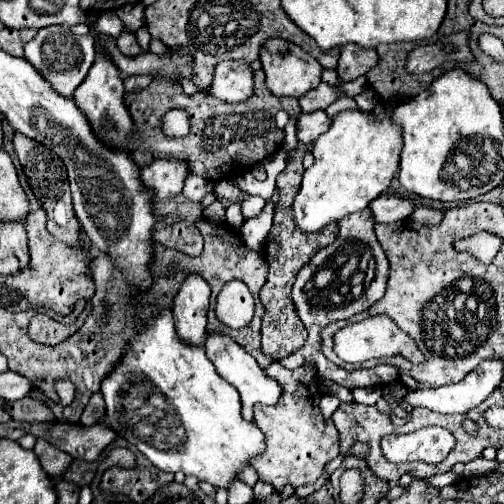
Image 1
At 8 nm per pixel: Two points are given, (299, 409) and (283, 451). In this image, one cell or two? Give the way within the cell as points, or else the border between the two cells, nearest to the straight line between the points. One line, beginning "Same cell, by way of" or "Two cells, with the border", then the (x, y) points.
Same cell, by way of (284, 431)

